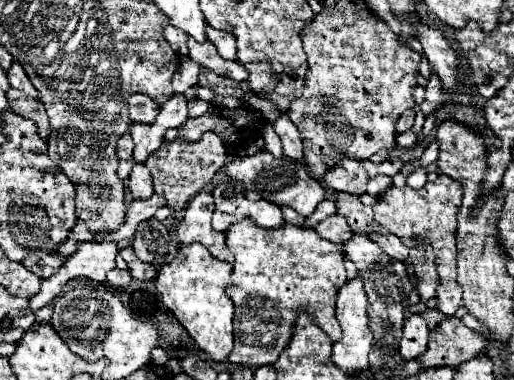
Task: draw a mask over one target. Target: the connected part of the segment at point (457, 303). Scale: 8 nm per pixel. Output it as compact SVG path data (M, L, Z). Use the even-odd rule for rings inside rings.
M440 176L436 182L426 182L420 190L414 190L410 186L396 188L392 186L384 194L378 196L378 204L374 206L374 218L378 218L378 224L390 230L392 234L398 234L402 244L406 246L420 246L424 240L434 250L436 256L436 268L442 278L442 284L438 286L438 310L454 316L456 310L462 306L462 288L458 286L456 278L456 214L462 206L462 186L446 176Z

